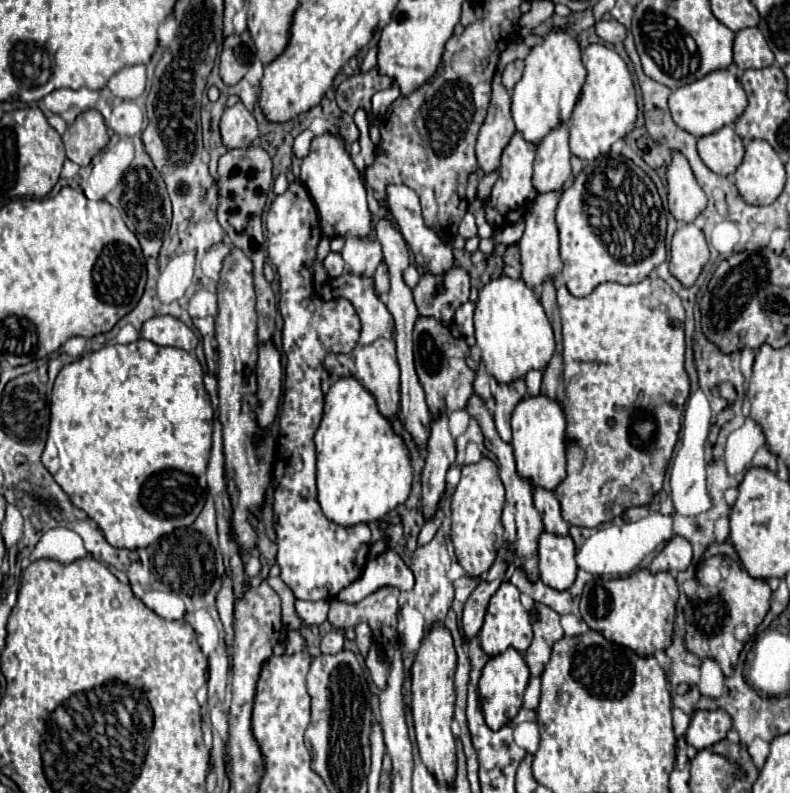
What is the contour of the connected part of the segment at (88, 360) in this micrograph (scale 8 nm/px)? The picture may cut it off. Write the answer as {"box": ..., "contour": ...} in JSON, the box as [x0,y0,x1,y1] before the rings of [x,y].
{"box":[42,339,212,549],"contour":[[[138,339],[128,345],[106,345],[100,351],[94,351],[70,365],[66,365],[56,381],[52,391],[52,403],[50,403],[50,431],[46,449],[42,453],[42,465],[52,473],[54,481],[64,489],[64,493],[70,497],[70,501],[82,509],[96,525],[104,531],[106,541],[112,547],[124,547],[124,549],[138,549],[148,547],[156,539],[160,539],[166,533],[172,533],[174,529],[188,527],[196,521],[200,515],[204,501],[208,497],[208,485],[206,485],[206,465],[210,457],[210,445],[212,445],[212,405],[210,397],[202,383],[204,371],[202,365],[196,361],[196,357],[184,349],[176,347],[160,347],[154,345],[148,339]]]}

